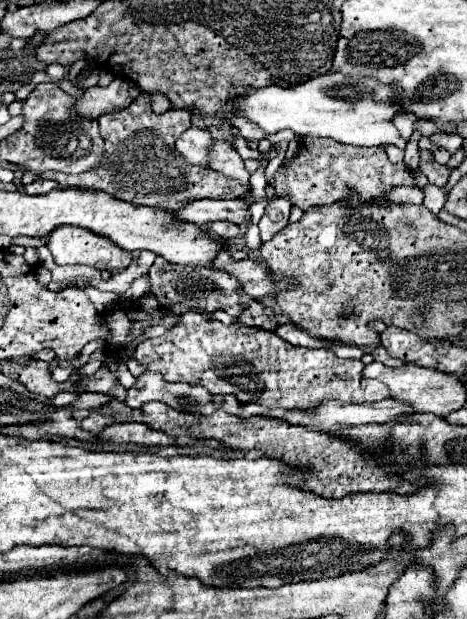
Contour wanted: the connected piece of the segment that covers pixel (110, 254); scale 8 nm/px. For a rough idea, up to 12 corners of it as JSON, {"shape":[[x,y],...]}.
{"shape":[[56,228],[46,246],[56,264],[112,272],[130,252],[84,228]]}

